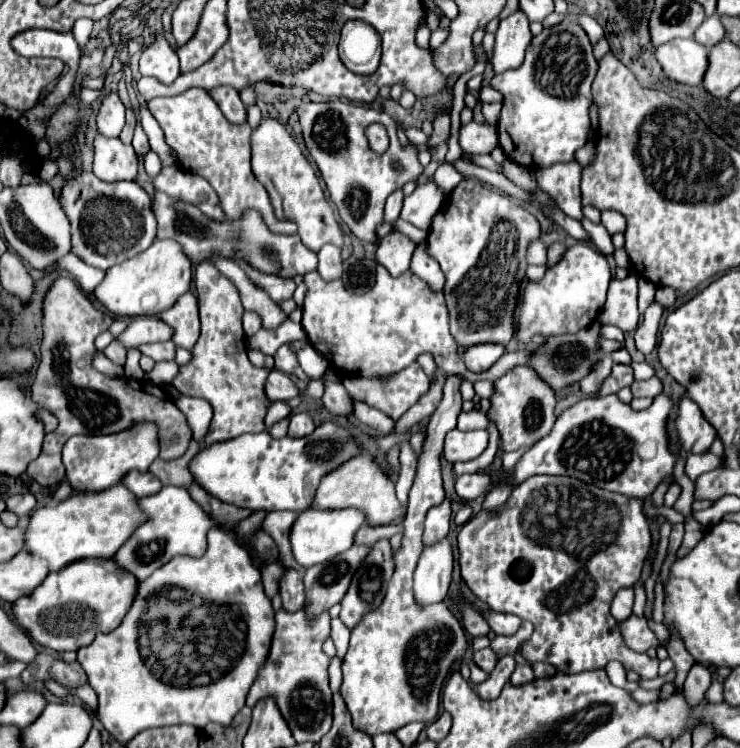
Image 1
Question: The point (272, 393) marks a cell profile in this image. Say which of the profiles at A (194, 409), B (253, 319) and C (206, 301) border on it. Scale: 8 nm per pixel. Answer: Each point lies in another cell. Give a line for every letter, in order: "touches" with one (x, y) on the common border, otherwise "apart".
A: apart
B: apart
C: touches (263, 387)

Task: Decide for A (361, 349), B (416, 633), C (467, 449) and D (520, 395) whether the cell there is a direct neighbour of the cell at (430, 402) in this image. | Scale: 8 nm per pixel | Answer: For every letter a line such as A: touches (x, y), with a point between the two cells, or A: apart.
A: touches (443, 370)
B: touches (441, 398)
C: apart
D: apart

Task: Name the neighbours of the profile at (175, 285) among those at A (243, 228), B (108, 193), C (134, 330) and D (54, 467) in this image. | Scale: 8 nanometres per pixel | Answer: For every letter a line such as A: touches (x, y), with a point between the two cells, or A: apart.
A: touches (180, 247)
B: touches (134, 256)
C: touches (142, 316)
D: touches (106, 311)

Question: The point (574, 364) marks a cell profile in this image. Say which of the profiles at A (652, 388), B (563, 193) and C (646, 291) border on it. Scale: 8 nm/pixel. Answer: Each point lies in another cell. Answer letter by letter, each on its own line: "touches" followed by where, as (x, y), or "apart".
A: apart
B: apart
C: apart

